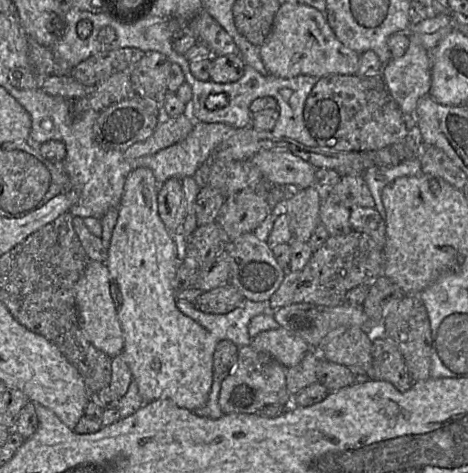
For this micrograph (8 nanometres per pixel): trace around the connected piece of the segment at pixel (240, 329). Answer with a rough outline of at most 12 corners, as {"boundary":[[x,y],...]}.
{"boundary":[[244,299],[227,314],[177,308],[219,340],[250,346],[249,324],[272,313],[268,301]]}

